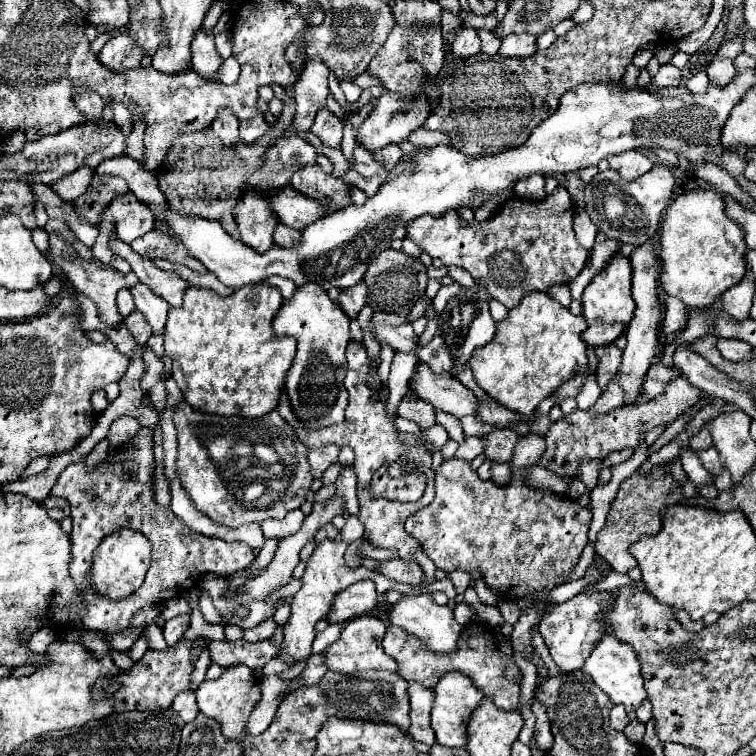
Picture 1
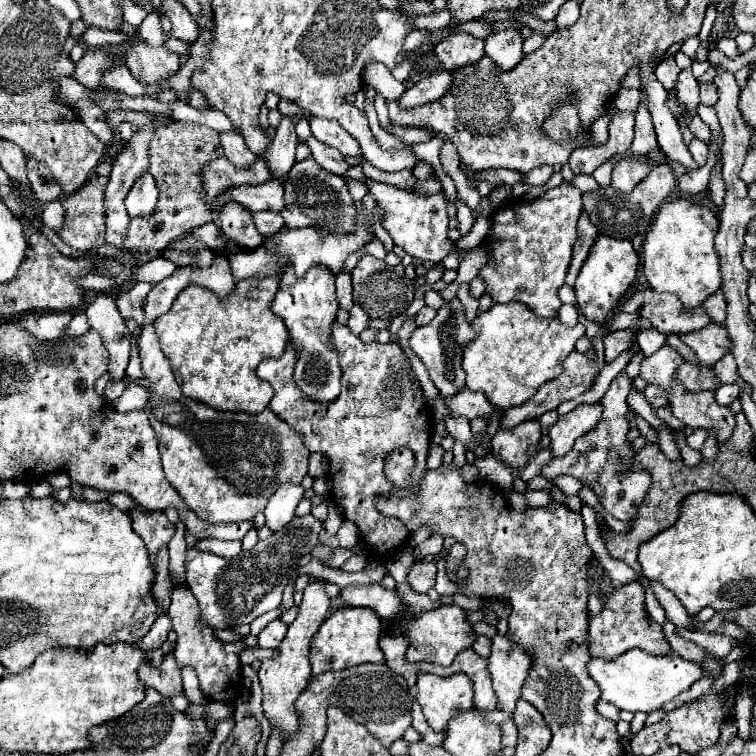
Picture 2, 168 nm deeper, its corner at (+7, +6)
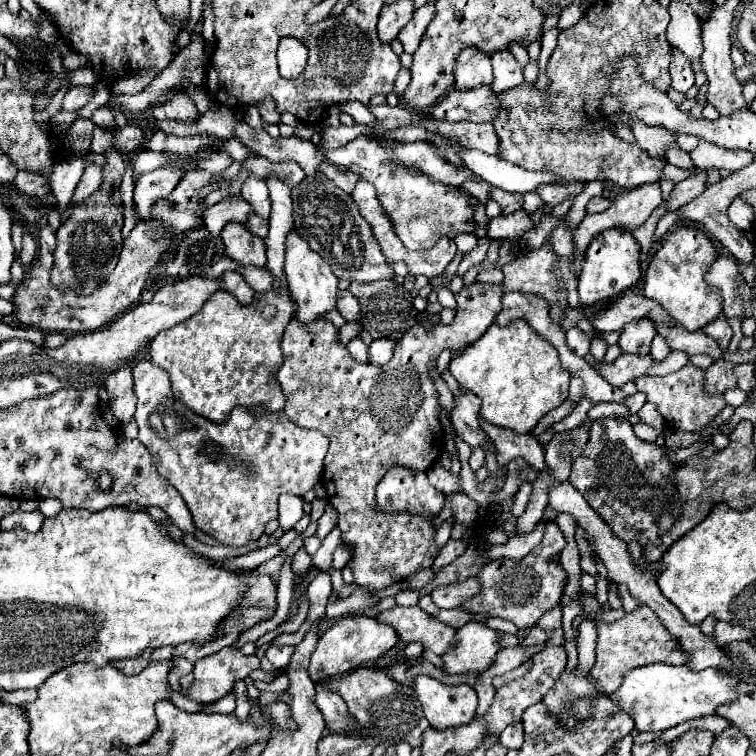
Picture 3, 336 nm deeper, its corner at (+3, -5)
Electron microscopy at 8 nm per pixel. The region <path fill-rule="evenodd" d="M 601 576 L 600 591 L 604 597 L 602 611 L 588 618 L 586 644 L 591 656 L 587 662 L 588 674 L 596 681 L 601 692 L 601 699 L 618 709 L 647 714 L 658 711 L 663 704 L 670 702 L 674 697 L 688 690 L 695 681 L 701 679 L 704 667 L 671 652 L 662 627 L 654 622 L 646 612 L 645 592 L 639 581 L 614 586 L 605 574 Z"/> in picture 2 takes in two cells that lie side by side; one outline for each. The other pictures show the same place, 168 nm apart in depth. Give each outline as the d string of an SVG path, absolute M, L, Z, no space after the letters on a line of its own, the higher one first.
M605 574L601 576L600 591L604 597L602 611L597 615L590 615L588 618L586 644L590 656L615 659L632 648L640 648L654 656L667 655L671 652L662 627L654 622L646 612L645 592L639 581L614 586Z
M632 648L615 659L591 657L587 662L587 670L600 689L601 699L622 711L647 714L658 711L663 704L688 690L704 673L704 667L673 652L654 656L640 648Z

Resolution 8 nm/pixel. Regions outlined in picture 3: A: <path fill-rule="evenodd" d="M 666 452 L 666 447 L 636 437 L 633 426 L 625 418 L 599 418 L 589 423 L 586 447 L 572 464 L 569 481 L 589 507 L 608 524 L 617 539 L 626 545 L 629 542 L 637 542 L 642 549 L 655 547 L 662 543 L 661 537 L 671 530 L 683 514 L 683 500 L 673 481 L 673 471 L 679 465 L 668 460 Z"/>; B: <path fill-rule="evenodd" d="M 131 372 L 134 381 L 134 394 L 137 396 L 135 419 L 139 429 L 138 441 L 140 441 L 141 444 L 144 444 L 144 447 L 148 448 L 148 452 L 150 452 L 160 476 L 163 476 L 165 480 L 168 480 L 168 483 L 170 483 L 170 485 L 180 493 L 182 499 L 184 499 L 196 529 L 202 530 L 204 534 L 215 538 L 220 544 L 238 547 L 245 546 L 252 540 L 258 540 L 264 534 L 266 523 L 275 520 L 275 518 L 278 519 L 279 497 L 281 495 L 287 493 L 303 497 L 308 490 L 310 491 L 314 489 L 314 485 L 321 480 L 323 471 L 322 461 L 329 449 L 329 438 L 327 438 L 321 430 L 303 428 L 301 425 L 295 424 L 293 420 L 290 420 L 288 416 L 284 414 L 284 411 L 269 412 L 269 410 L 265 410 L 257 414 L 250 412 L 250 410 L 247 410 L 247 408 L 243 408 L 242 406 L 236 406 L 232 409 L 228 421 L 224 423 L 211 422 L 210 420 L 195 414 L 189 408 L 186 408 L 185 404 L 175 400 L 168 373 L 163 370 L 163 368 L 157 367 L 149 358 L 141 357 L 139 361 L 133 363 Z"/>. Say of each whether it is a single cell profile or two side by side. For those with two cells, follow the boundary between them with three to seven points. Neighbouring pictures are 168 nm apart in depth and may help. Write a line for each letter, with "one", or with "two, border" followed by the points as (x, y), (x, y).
A: one
B: one

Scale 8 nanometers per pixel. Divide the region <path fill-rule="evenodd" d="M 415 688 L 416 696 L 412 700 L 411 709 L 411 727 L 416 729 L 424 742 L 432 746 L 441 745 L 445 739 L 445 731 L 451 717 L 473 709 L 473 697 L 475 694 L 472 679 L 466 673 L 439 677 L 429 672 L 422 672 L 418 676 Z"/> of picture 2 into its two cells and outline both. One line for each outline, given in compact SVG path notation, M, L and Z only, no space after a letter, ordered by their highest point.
M422 672L415 688L415 698L421 705L423 715L437 733L447 730L452 716L473 709L473 682L466 673L439 677Z
M416 698L412 700L411 716L411 727L416 729L416 732L420 734L421 740L424 740L424 742L429 743L432 746L443 744L445 732L437 733L428 725L428 722L423 715L421 705L418 704Z

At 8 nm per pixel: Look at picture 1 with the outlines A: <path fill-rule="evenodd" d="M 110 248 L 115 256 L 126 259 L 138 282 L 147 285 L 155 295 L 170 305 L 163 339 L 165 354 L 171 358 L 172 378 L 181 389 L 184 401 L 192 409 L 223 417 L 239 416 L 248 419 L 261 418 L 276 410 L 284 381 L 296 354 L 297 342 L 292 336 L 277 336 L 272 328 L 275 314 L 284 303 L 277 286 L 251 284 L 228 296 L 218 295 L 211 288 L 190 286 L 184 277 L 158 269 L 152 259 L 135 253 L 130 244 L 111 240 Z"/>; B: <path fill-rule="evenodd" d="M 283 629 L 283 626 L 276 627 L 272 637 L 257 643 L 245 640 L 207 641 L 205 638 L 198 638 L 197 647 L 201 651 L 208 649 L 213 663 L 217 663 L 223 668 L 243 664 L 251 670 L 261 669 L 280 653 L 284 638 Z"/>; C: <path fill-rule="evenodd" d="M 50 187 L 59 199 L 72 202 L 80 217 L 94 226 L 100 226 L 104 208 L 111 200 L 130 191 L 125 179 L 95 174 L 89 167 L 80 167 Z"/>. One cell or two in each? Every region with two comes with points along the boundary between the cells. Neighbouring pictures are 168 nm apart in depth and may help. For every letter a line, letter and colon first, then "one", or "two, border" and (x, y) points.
A: two, border (190, 287), (184, 292), (182, 302), (178, 306), (170, 307)
B: one
C: two, border (95, 174), (82, 193), (72, 202)

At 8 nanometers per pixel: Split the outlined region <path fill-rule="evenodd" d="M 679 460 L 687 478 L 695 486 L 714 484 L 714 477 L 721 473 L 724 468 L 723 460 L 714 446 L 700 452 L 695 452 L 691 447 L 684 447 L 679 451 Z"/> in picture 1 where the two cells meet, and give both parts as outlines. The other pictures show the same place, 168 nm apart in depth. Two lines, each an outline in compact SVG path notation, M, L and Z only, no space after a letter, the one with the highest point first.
M684 447L679 451L679 460L683 463L682 467L687 478L693 482L695 486L703 484L714 484L714 478L708 471L704 469L699 460L698 453L693 451L691 447Z
M714 446L705 451L698 452L698 456L702 463L701 465L704 466L704 469L708 471L713 478L719 475L721 470L723 470L723 460L720 459L719 452L717 452Z

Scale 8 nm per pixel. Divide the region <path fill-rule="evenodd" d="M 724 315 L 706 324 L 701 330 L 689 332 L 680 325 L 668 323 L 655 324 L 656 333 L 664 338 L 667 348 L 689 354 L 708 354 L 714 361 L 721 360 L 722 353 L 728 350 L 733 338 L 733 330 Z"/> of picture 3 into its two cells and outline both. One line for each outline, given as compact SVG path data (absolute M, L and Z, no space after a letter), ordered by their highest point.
M720 315L716 320L710 322L710 324L706 324L706 326L701 329L702 332L714 339L717 347L725 351L728 350L728 344L730 344L733 338L733 330L728 324L727 318L725 318L724 315Z
M668 323L655 324L656 333L664 338L667 348L671 351L681 351L689 354L708 354L714 361L721 360L723 350L717 347L714 339L701 330L689 332L680 325Z

